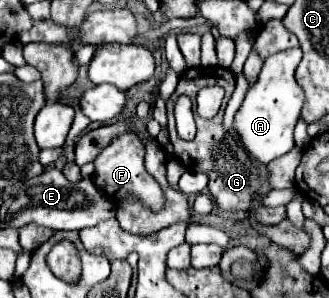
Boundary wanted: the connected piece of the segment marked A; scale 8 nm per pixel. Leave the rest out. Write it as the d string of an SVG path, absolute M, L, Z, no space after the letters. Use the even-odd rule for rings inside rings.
M302 49L280 51L264 61L258 81L248 89L242 107L234 115L234 131L238 141L252 159L268 165L272 159L286 155L294 147L294 125L300 117L304 93L294 79L294 71L302 59Z

